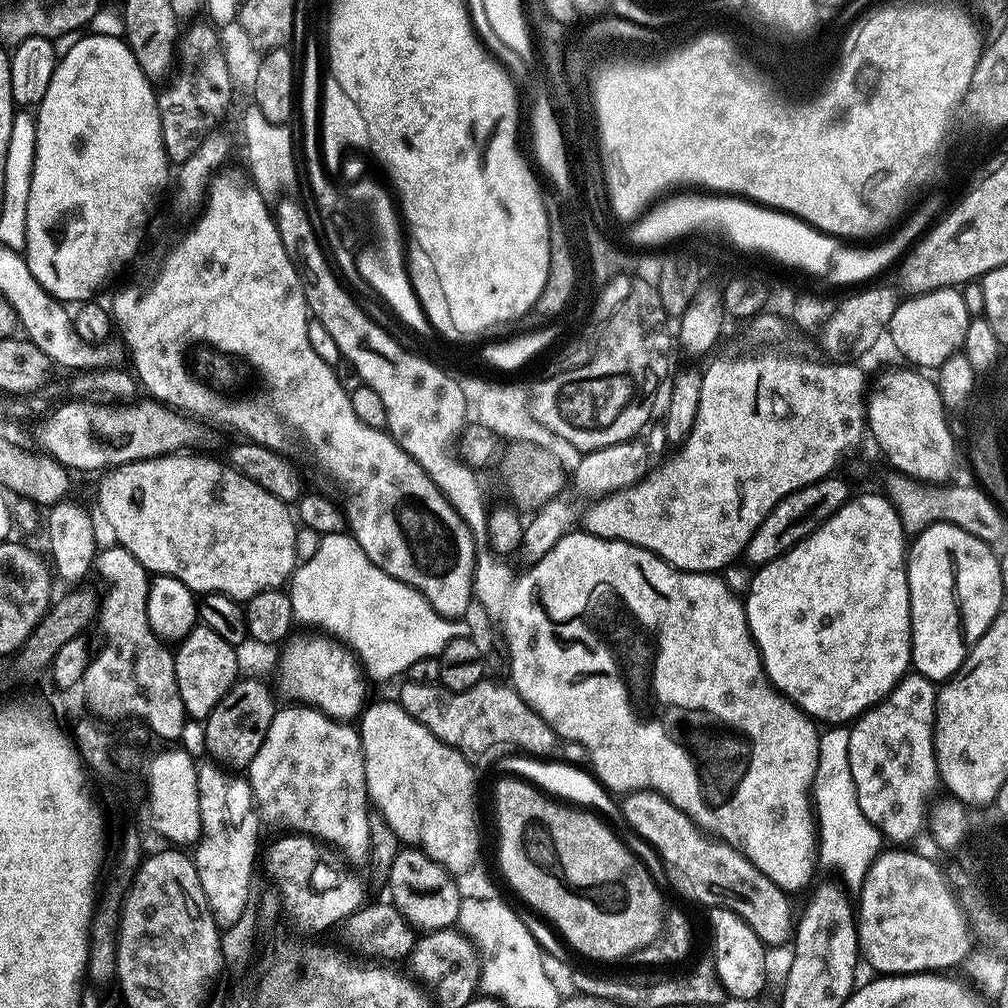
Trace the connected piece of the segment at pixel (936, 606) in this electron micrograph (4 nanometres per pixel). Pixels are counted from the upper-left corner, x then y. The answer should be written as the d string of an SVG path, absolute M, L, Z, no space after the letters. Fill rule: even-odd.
M932 524L911 541L906 552L910 618L912 619L912 663L919 675L933 682L949 680L968 657L968 642L986 634L994 618L1005 607L1000 561L987 540L974 538L953 524ZM956 572L964 572L964 632L960 629L960 604L956 601Z

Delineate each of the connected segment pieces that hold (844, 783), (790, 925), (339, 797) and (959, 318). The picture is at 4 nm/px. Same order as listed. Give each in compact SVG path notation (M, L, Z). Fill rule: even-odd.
M828 726L820 733L818 770L812 783L812 802L818 829L819 863L837 868L844 875L843 883L849 889L859 890L870 866L882 851L882 837L870 818L862 814L862 806L858 806L854 774L850 774L850 734L847 727Z
M647 790L629 792L619 801L619 806L623 823L628 823L636 831L635 835L645 840L660 855L665 865L671 871L673 868L688 883L688 888L698 903L729 908L731 912L738 914L738 918L742 918L742 922L746 922L746 926L750 926L750 930L754 930L754 934L758 934L758 938L769 949L780 948L783 944L785 947L791 941L794 935L794 912L792 916L792 904L788 901L791 900L789 893L774 882L770 882L770 878L766 878L766 874L762 874L762 870L753 866L738 849L731 848L722 840L709 838L697 828L687 814L678 810L678 806L674 806L657 792Z
M288 706L292 708L281 707L277 711L270 722L269 730L266 732L265 741L259 747L258 752L253 760L249 762L246 769L246 779L248 785L252 787L252 799L254 807L263 823L265 825L273 824L274 827L280 828L276 830L283 830L288 834L299 834L301 836L310 836L313 840L321 841L331 846L335 851L339 852L344 857L349 865L362 866L369 863L369 856L372 853L371 848L371 834L370 822L368 815L370 813L370 801L368 798L368 791L366 790L366 766L364 765L364 755L362 754L362 742L360 741L360 733L351 723L342 720L333 720L332 717L327 716L326 713L320 712L316 708L309 708L307 706Z
M939 288L933 292L921 292L909 295L901 299L894 310L894 318L890 318L888 323L887 335L892 336L892 344L905 356L909 365L915 366L920 370L939 369L942 362L946 362L952 356L957 355L964 347L967 326L970 321L963 301L963 294L956 288Z

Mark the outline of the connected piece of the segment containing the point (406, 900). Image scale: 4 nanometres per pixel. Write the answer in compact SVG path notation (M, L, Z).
M411 846L400 850L394 858L386 887L390 902L398 909L413 929L425 933L451 929L456 924L462 891L456 885L457 877L447 872L420 849Z

